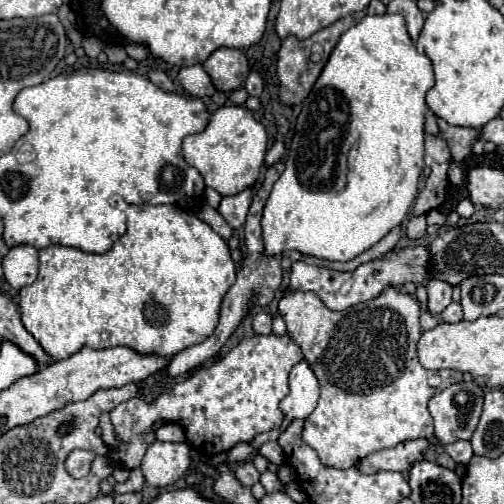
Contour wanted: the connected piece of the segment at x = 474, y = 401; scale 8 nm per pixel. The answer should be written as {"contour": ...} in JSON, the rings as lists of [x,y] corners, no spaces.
{"contour":[[[459,382],[429,400],[435,436],[441,444],[471,440],[483,406],[483,390],[475,382]]]}

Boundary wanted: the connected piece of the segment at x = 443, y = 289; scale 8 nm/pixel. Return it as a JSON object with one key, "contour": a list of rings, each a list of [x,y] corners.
{"contour":[[[431,280],[427,284],[427,292],[429,292],[429,312],[433,316],[439,316],[449,304],[451,304],[451,286],[447,286],[445,282],[435,282]]]}

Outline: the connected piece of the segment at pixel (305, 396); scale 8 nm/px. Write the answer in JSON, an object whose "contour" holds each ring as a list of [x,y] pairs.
{"contour":[[[305,360],[293,366],[289,374],[291,392],[283,398],[281,410],[287,418],[307,418],[319,400],[319,382]]]}

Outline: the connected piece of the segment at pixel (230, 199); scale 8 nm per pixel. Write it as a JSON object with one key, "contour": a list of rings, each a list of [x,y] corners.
{"contour":[[[245,188],[235,196],[225,196],[225,200],[221,200],[219,204],[219,214],[229,222],[231,228],[239,228],[245,224],[245,216],[249,212],[251,200],[253,200],[251,188]]]}

